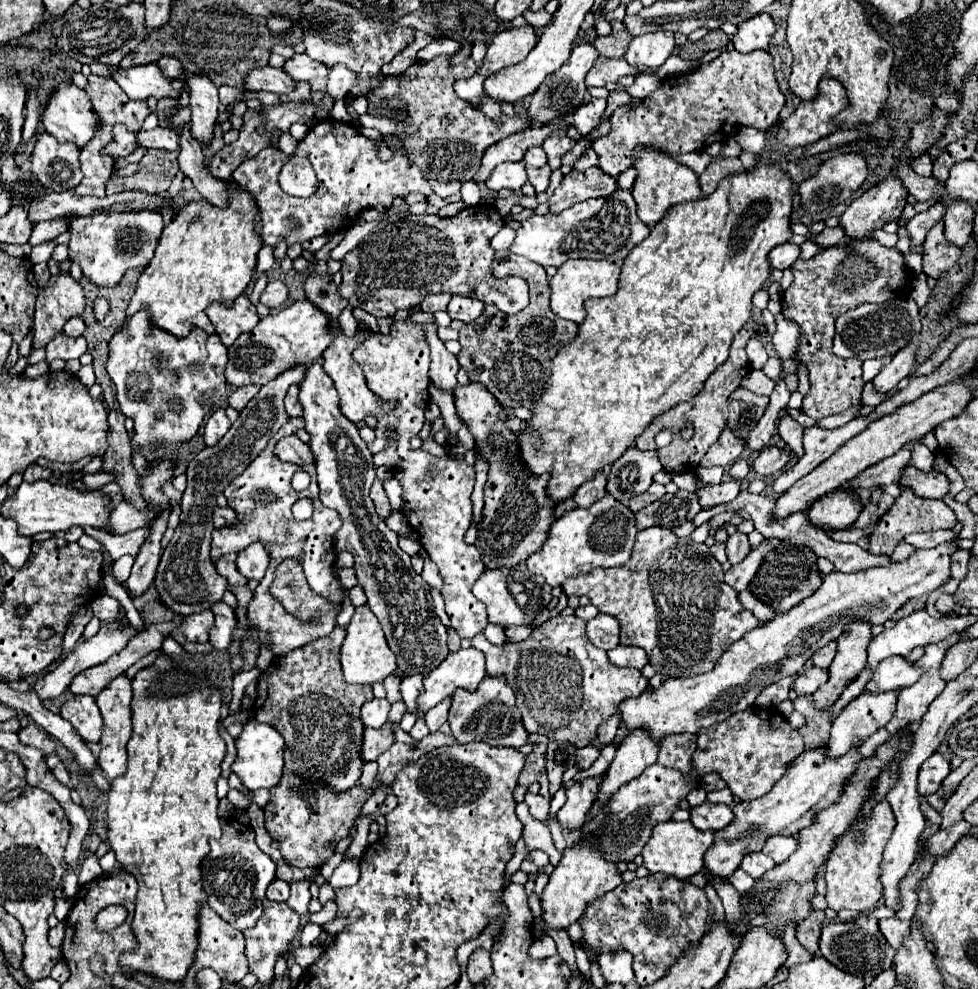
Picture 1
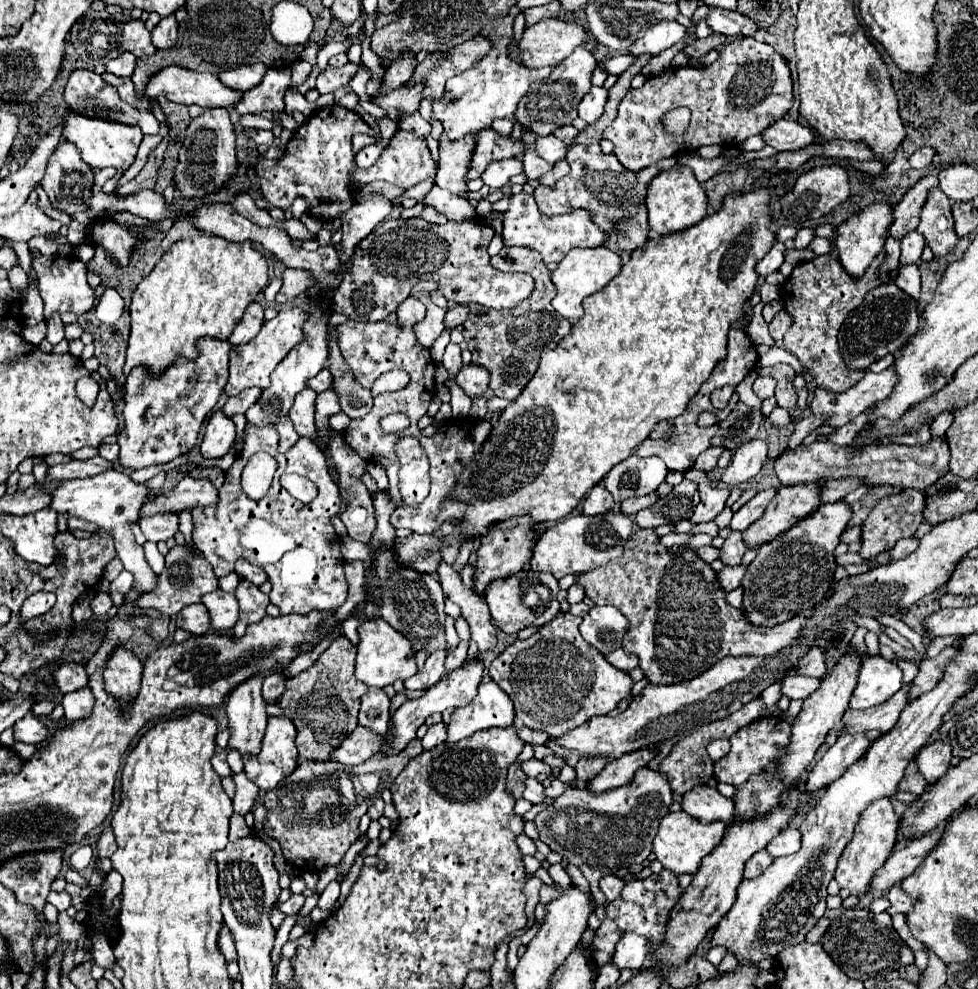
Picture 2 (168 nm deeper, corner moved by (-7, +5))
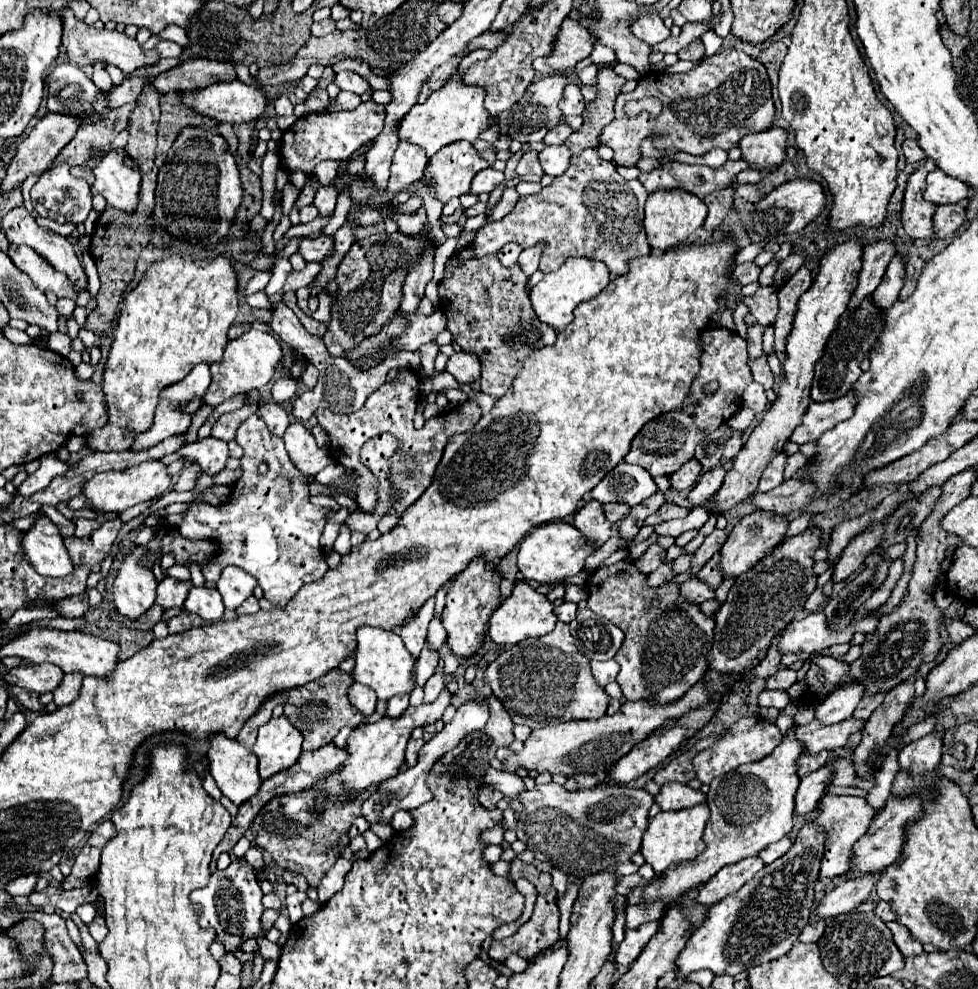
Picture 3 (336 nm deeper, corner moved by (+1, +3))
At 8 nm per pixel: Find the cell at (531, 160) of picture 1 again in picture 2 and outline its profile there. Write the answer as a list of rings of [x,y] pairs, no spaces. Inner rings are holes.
[[[547,135],[547,137],[537,137],[535,149],[537,149],[539,157],[543,157],[547,163],[557,163],[557,161],[565,159],[565,153],[569,147],[561,139]]]

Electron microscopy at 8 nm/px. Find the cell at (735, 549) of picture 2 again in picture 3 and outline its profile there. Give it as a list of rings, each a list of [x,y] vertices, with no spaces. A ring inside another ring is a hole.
[[[719,553],[713,555],[713,557],[705,563],[705,567],[699,571],[699,575],[697,575],[701,581],[713,585],[713,589],[717,589],[717,587],[721,585],[721,581],[723,581],[723,571],[719,569],[719,557],[721,557]]]

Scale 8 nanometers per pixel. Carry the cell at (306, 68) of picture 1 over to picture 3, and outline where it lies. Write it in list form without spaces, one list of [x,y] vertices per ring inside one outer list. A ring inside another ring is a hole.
[[[339,71],[339,73],[335,75],[333,83],[335,83],[339,89],[347,89],[347,91],[353,91],[353,93],[359,93],[359,95],[363,95],[365,91],[371,89],[369,83],[367,83],[361,75],[357,75],[357,73],[353,73],[353,71]]]

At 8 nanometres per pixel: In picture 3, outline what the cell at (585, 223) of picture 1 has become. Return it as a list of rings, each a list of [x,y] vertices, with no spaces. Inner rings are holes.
[[[539,241],[537,245],[525,249],[525,251],[519,255],[519,263],[521,263],[521,267],[525,269],[525,275],[531,277],[531,275],[537,271],[539,259],[541,259],[541,253],[543,253],[545,247],[547,247],[547,243],[545,243],[545,241]]]

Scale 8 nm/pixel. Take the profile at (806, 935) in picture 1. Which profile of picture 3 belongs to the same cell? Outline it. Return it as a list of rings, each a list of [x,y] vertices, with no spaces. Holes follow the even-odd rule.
[[[817,921],[817,923],[809,923],[809,925],[805,925],[805,929],[801,931],[799,939],[801,939],[803,943],[815,943],[815,941],[821,937],[823,929],[825,929],[825,923],[823,923],[823,921]]]

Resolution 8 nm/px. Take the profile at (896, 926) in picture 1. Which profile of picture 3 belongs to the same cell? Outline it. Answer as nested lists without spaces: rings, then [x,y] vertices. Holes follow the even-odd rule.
[[[895,921],[893,923],[887,923],[887,927],[891,929],[893,939],[895,939],[895,945],[903,953],[903,957],[915,957],[915,955],[921,955],[923,953],[923,945],[919,941],[913,941],[909,929],[905,929],[903,925],[899,925]]]

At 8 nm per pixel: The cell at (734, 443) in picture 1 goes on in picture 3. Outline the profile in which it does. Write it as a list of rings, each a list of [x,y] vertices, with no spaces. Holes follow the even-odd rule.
[[[689,459],[687,463],[681,465],[679,471],[675,471],[675,473],[669,477],[671,487],[673,487],[673,489],[689,489],[691,485],[697,483],[697,479],[701,477],[701,473],[703,473],[701,463],[695,461],[695,459]]]

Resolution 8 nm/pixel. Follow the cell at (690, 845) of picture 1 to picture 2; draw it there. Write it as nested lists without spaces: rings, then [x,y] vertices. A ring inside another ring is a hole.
[[[685,811],[679,813],[667,813],[661,823],[659,823],[659,831],[653,839],[653,853],[657,855],[657,861],[663,865],[663,869],[673,871],[675,875],[681,873],[697,873],[701,859],[705,855],[709,855],[717,843],[723,839],[727,823],[725,821],[713,821],[713,823],[701,823],[699,819],[693,819],[691,815],[687,815]]]

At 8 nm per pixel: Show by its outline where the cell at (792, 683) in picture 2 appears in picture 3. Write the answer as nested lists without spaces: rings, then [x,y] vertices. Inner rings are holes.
[[[765,689],[759,695],[759,705],[761,707],[777,707],[777,709],[783,709],[789,701],[791,701],[791,697],[783,689]]]

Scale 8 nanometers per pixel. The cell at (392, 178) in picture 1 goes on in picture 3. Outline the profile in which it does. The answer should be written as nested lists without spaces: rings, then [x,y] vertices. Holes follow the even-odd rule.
[[[363,101],[353,111],[335,111],[335,113],[325,111],[325,113],[305,115],[297,119],[297,123],[283,133],[281,145],[279,145],[279,159],[289,173],[303,171],[303,173],[313,175],[315,167],[323,159],[345,159],[361,143],[373,140],[381,132],[384,120],[384,105],[377,105],[373,101]]]

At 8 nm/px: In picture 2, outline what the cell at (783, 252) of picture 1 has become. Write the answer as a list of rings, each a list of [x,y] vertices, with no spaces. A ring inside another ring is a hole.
[[[775,243],[775,245],[769,249],[769,253],[757,263],[757,273],[759,273],[761,277],[765,277],[765,275],[777,271],[777,269],[781,267],[781,263],[783,263],[783,251],[785,251],[783,243]]]

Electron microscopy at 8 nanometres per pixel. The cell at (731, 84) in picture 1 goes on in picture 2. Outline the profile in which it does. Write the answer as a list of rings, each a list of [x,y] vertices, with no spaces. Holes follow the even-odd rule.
[[[741,37],[727,43],[719,51],[719,59],[709,67],[699,67],[699,69],[669,67],[663,73],[649,77],[641,89],[631,89],[619,105],[617,119],[603,131],[603,139],[613,141],[615,157],[629,171],[639,173],[641,169],[655,165],[659,159],[689,153],[699,149],[701,145],[741,145],[747,137],[763,133],[777,119],[785,117],[791,105],[793,105],[793,83],[787,61],[779,53],[775,53],[771,45],[755,41],[753,37]],[[675,107],[691,109],[691,125],[685,135],[667,135],[659,123],[663,113]]]

